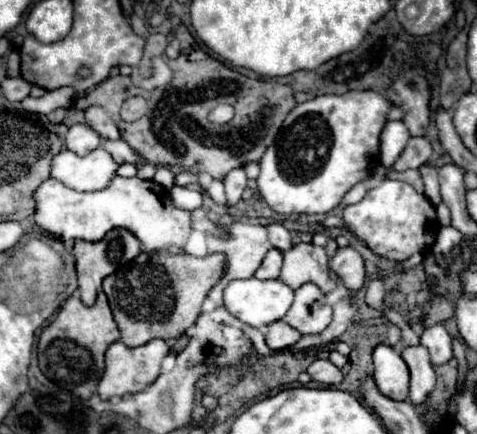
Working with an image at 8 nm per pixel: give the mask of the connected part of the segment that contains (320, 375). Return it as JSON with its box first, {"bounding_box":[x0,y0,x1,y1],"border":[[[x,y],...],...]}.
{"bounding_box":[307,361,343,385],"border":[[[313,361],[307,367],[307,373],[313,381],[325,383],[325,385],[339,385],[343,381],[343,373],[339,367],[335,367],[331,361]]]}

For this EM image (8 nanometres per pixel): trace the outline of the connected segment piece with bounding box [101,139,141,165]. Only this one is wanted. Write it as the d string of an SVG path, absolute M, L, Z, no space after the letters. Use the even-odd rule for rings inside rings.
M117 139L117 141L101 141L101 147L105 151L109 151L113 155L113 159L121 165L121 163L141 163L141 159L137 157L137 153L123 141L123 139Z

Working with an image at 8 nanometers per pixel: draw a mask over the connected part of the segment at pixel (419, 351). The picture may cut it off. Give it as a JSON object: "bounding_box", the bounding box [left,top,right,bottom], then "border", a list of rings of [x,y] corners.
{"bounding_box":[401,347,435,405],"border":[[[405,347],[401,349],[401,355],[409,367],[411,373],[411,389],[409,389],[409,399],[415,405],[421,405],[427,401],[427,395],[435,387],[435,371],[429,361],[429,353],[425,347]]]}

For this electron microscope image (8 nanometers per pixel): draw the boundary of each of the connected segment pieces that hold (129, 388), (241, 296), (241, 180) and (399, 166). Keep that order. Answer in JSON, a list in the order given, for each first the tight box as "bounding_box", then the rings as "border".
[{"bounding_box":[97,339,169,399],"border":[[[151,339],[149,343],[145,343],[141,347],[125,347],[125,343],[115,341],[107,349],[105,373],[103,373],[99,387],[97,387],[99,397],[111,399],[111,397],[123,397],[127,393],[143,391],[147,385],[151,385],[157,379],[157,375],[161,371],[161,361],[167,353],[169,353],[169,345],[163,339]]]},{"bounding_box":[223,277,293,327],"border":[[[255,277],[249,279],[235,279],[223,289],[223,305],[225,309],[235,315],[239,321],[251,327],[263,327],[273,321],[279,321],[293,303],[293,289],[287,287],[281,279],[261,281]]]},{"bounding_box":[223,169,247,205],"border":[[[243,169],[231,171],[231,173],[225,177],[223,183],[225,183],[225,193],[227,193],[227,199],[229,199],[229,205],[235,205],[237,201],[241,201],[241,193],[243,193],[245,187],[247,187],[245,171],[243,171]]]},{"bounding_box":[393,137,431,171],"border":[[[411,137],[405,151],[401,153],[401,159],[397,159],[397,163],[393,163],[393,171],[405,171],[405,169],[417,169],[423,163],[427,163],[427,159],[431,157],[431,143],[425,137]]]}]

